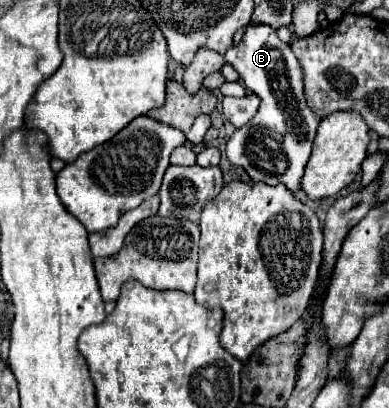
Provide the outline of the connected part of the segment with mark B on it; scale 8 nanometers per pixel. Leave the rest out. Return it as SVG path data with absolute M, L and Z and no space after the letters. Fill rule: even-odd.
M248 25L242 41L238 45L232 45L226 51L224 59L240 73L240 77L244 79L244 85L254 95L260 97L260 109L254 115L254 119L250 119L246 127L240 127L230 135L226 143L228 161L236 167L244 167L254 181L264 181L268 185L284 183L290 191L300 191L300 177L304 175L304 167L310 159L312 141L314 141L320 119L318 115L314 115L314 111L310 111L306 103L303 93L303 71L298 59L294 57L292 49L276 37L276 31L266 25Z

